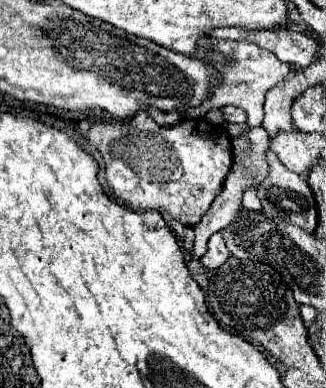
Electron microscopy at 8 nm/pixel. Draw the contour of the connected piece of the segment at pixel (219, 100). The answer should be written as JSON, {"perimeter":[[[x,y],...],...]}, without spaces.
{"perimeter":[[[203,39],[201,41],[203,47],[211,47],[217,49],[229,57],[233,57],[235,61],[231,65],[223,65],[217,63],[215,69],[223,73],[223,81],[219,87],[213,87],[213,95],[209,99],[205,99],[199,107],[191,107],[185,109],[183,115],[185,117],[203,117],[207,111],[217,109],[217,107],[225,107],[225,105],[237,105],[247,113],[247,125],[249,127],[259,127],[261,125],[261,109],[263,109],[263,101],[267,91],[271,91],[273,87],[277,87],[277,83],[285,83],[285,79],[289,79],[289,75],[297,73],[297,67],[291,63],[283,63],[279,61],[273,53],[259,49],[255,43],[245,43],[245,41],[221,41],[221,39]]]}

